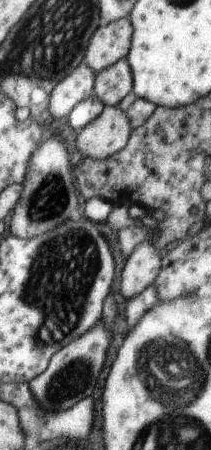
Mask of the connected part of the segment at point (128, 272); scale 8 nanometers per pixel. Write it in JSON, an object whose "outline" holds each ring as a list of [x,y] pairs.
{"outline":[[[149,239],[140,242],[126,258],[126,264],[120,275],[121,293],[130,299],[142,293],[146,287],[155,283],[162,267],[159,249]]]}

